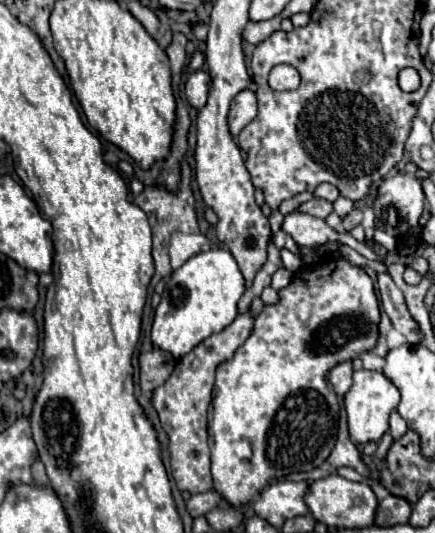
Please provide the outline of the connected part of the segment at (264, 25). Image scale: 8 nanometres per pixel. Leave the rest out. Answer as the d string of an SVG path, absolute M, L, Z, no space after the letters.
M278 16L272 18L272 20L264 20L264 22L252 22L252 20L248 20L246 28L242 30L242 38L248 44L258 46L262 40L266 40L276 30L278 30Z

